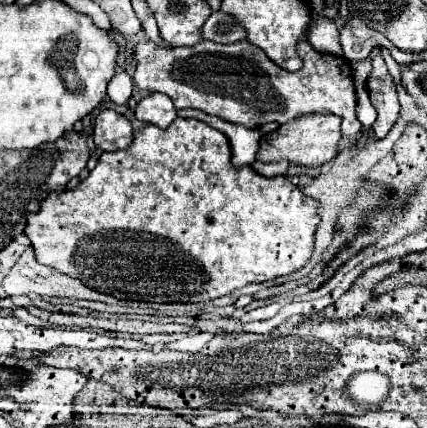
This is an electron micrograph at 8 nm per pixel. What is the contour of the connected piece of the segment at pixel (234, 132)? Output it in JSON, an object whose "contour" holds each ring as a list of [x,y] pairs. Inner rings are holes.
{"contour":[[[182,109],[178,111],[178,116],[182,118],[194,118],[208,123],[210,127],[222,131],[232,147],[232,163],[236,167],[250,165],[256,159],[258,153],[258,141],[262,133],[258,129],[248,129],[248,127],[238,127],[236,123],[226,123],[224,119],[214,119],[212,115],[206,115],[197,109]]]}

